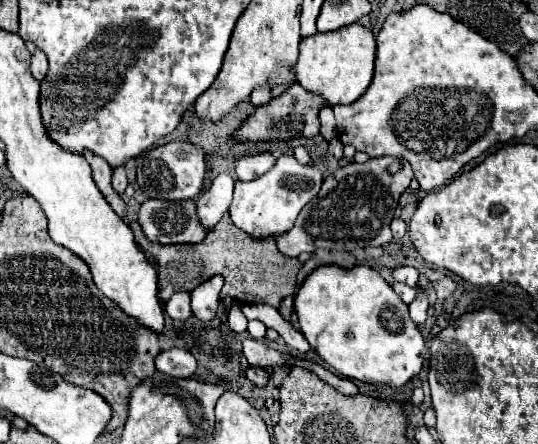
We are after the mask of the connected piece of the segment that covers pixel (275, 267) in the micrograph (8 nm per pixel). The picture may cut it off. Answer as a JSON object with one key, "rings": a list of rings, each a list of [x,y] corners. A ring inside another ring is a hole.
{"rings":[[[225,214],[219,224],[205,236],[199,244],[155,244],[145,240],[139,226],[131,226],[137,244],[147,250],[157,266],[159,266],[159,298],[167,302],[175,292],[191,292],[211,276],[219,274],[225,280],[225,296],[235,298],[241,304],[247,302],[263,302],[273,308],[279,308],[279,302],[285,296],[295,294],[297,288],[297,274],[301,270],[301,262],[297,258],[289,258],[281,254],[275,246],[275,240],[269,238],[253,238],[247,232],[235,228],[231,218]],[[287,262],[287,264],[283,264]]]}

